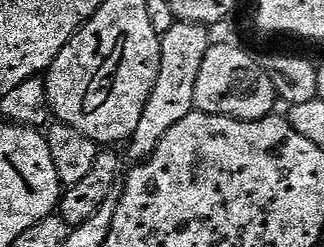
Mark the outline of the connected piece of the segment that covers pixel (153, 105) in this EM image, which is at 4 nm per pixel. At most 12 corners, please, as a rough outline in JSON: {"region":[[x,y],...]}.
{"region":[[176,22],[161,37],[161,70],[126,145],[148,160],[195,111],[193,89],[213,37]]}

